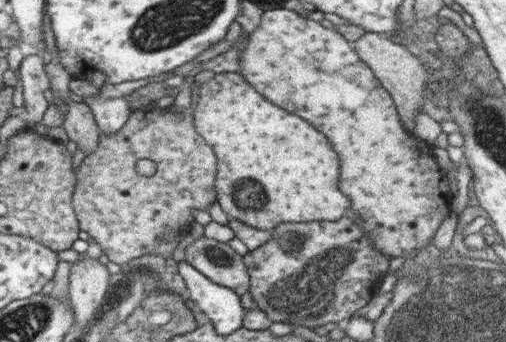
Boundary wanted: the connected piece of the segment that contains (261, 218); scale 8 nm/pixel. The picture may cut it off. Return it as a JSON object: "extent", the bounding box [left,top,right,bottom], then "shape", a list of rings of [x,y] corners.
{"extent":[191,73,350,230],"shape":[[[238,73],[216,74],[200,86],[191,119],[218,159],[217,201],[229,218],[270,230],[280,223],[338,221],[348,211],[350,199],[338,189],[340,161],[324,133],[262,99]]]}

